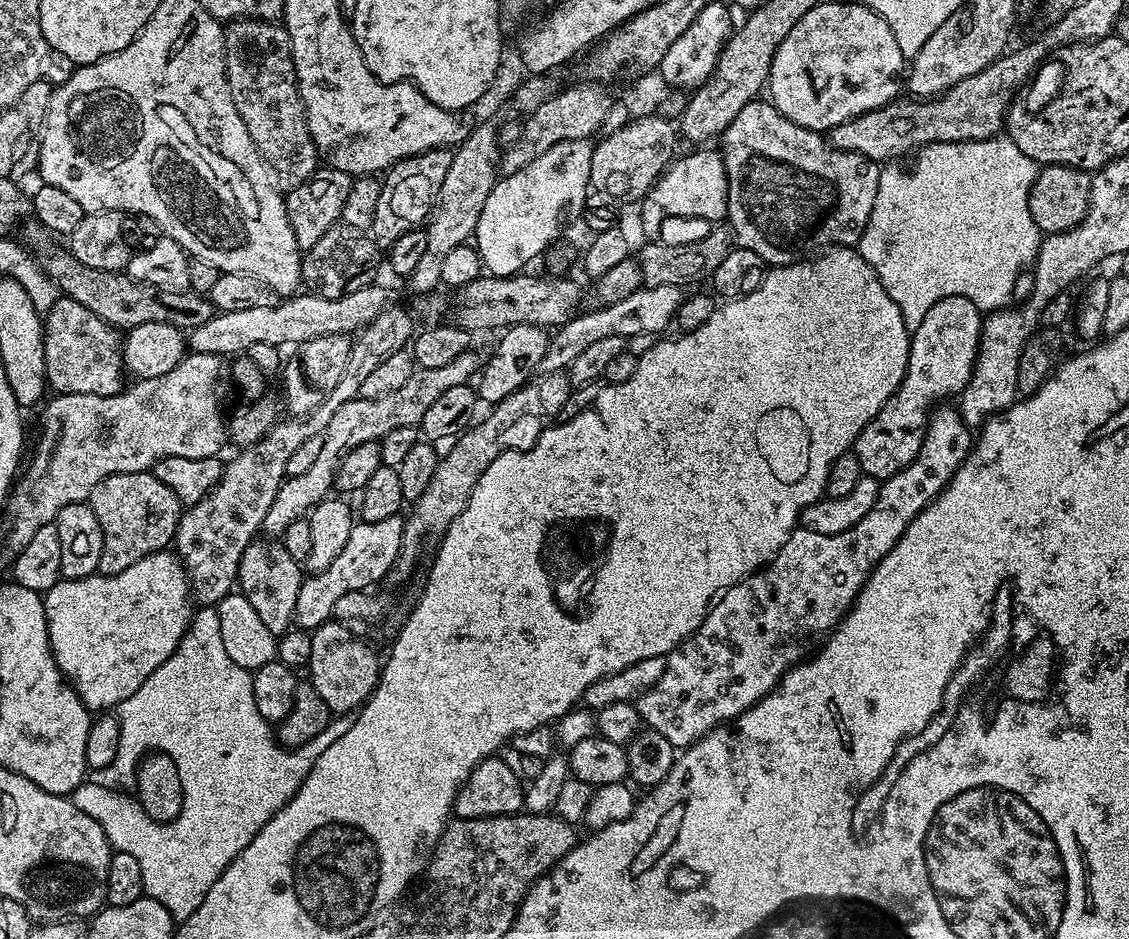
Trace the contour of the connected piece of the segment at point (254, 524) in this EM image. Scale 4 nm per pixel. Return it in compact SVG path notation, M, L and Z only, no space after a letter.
M385 307L378 318L360 329L352 340L350 358L346 362L342 378L338 378L338 386L330 390L330 394L325 396L317 408L311 408L307 416L281 419L251 448L237 451L237 456L224 464L224 472L210 492L197 504L181 511L176 527L174 552L184 565L190 595L197 605L219 605L219 600L234 588L240 574L242 554L248 543L257 539L258 533L263 529L266 510L270 510L274 494L278 494L281 482L286 479L284 467L286 462L290 462L290 454L294 454L294 450L298 450L298 446L302 446L302 442L312 436L323 437L338 406L355 400L360 395L362 382L366 382L366 377L382 362L386 362L390 354L401 351L413 339L411 314L404 308L392 307Z

